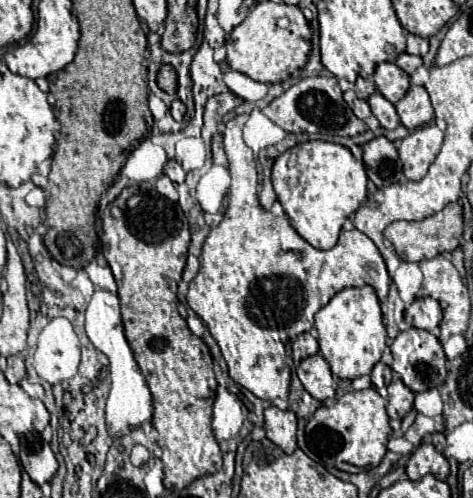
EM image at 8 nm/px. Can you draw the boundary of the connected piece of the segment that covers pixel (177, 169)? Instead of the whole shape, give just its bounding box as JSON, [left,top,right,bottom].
[165,161,185,183]

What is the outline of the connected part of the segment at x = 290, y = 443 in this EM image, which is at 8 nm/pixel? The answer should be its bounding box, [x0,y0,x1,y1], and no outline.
[265,407,297,453]

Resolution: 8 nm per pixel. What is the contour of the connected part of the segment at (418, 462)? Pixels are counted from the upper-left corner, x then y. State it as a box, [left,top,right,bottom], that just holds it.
[405,443,449,481]

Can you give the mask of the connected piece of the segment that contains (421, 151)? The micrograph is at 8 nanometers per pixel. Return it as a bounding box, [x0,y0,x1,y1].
[397,123,443,179]

